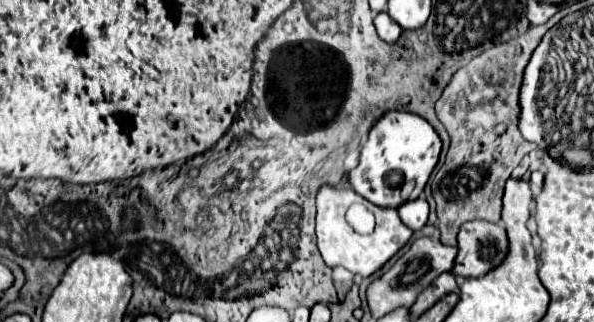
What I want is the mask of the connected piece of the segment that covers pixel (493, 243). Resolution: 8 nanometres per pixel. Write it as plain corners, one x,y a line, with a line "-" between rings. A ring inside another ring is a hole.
483,220
465,222
459,230
457,242
459,252
451,272
453,276
463,278
479,278
487,274
497,268
509,252
505,228

